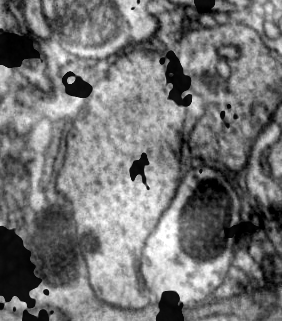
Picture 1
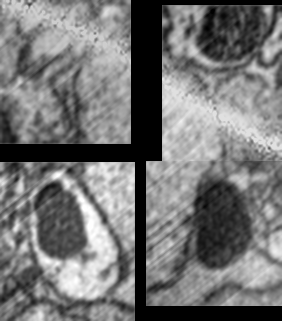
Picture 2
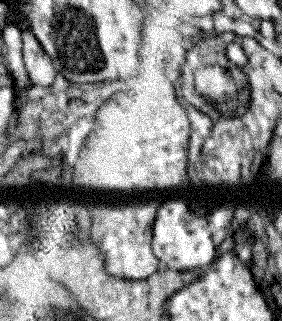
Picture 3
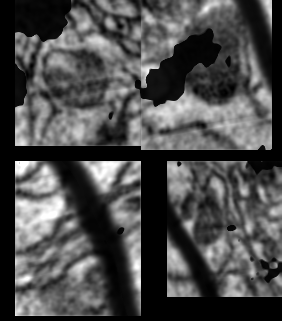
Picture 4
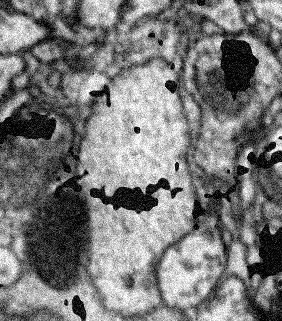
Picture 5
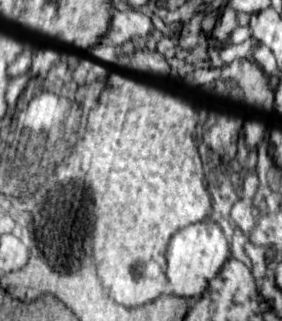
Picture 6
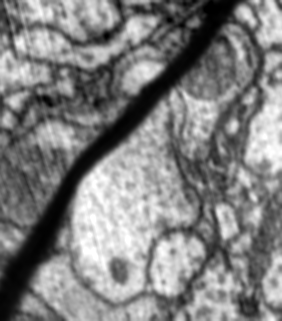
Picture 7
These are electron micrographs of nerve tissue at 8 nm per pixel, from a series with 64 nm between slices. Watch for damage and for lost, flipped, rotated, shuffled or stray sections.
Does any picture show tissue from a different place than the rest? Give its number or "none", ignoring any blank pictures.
none

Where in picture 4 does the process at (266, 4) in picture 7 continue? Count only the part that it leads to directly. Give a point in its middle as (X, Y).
(115, 2)

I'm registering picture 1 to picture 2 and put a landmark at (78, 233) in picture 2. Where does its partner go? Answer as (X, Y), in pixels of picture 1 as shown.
(186, 237)

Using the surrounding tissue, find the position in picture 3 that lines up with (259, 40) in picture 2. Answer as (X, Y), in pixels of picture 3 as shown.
(50, 52)

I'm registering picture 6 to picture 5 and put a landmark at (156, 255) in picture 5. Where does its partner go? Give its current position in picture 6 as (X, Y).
(161, 239)

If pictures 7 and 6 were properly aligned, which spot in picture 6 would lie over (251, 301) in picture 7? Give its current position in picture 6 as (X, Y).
(262, 293)

